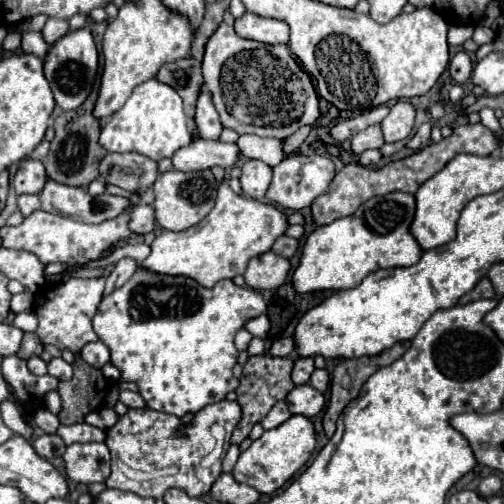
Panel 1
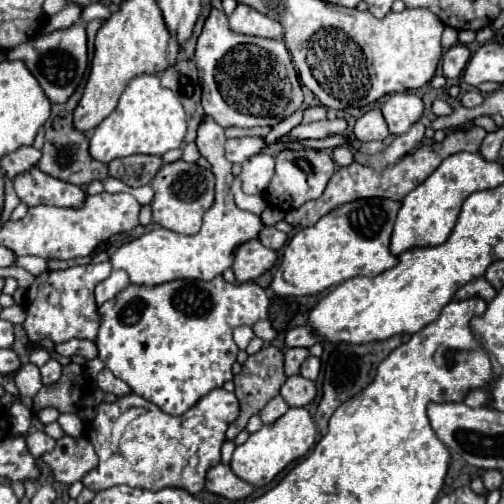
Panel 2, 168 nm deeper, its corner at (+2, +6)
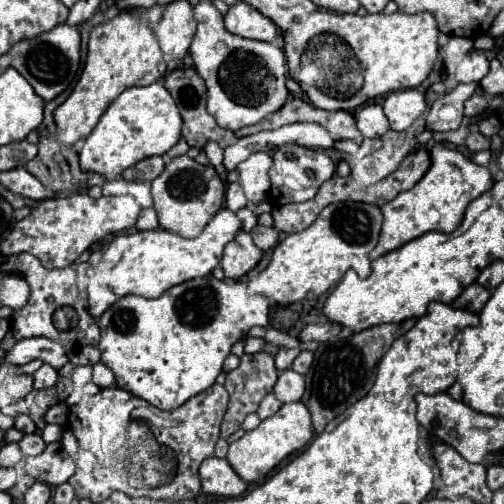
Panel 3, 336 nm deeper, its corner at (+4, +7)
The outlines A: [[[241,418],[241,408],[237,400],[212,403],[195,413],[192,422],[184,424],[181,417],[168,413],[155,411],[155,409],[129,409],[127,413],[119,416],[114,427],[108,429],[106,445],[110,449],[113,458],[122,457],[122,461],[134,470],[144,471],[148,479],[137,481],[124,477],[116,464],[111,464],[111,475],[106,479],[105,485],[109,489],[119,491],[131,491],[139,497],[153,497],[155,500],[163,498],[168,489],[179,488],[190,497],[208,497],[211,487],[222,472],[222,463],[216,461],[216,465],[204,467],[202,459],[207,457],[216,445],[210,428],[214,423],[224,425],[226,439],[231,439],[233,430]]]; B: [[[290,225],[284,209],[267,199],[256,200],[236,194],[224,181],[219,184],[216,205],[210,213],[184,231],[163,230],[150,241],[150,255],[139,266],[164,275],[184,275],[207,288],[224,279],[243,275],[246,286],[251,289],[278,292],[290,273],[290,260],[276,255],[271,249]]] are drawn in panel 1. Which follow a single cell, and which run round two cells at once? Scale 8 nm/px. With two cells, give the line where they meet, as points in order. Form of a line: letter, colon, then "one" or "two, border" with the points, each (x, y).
A: one
B: two, border (271, 250), (254, 256), (247, 263), (243, 276)

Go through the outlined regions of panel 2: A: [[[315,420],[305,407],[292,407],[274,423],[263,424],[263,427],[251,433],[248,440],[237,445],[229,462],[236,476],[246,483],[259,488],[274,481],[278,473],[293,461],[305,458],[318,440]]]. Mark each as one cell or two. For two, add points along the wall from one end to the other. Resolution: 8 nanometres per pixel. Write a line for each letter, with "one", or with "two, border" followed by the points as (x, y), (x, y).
A: one

